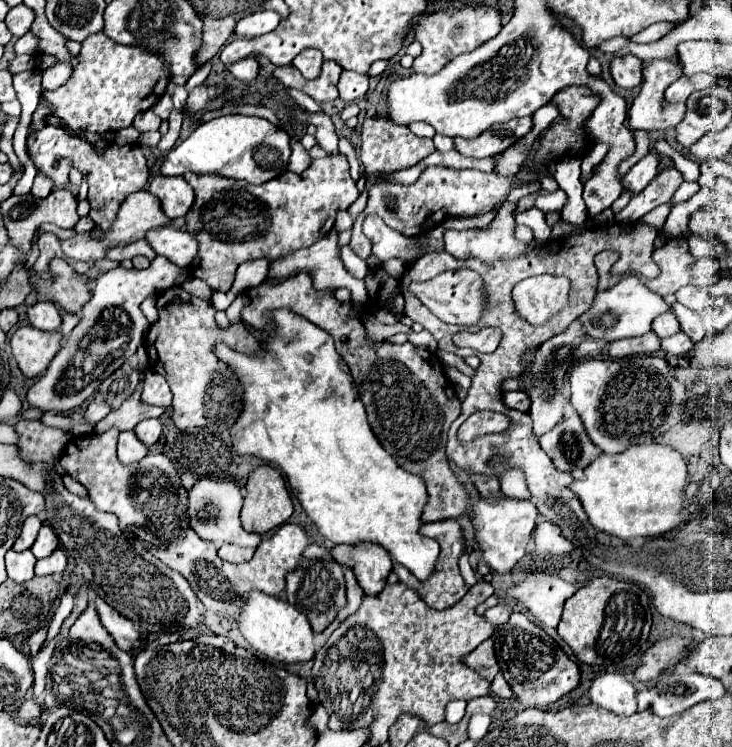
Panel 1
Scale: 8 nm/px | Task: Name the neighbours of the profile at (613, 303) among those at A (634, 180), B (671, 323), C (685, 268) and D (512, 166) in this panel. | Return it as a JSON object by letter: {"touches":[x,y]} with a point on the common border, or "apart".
{"A":"apart","B":{"touches":[658,316]},"C":{"touches":[655,292]},"D":"apart"}

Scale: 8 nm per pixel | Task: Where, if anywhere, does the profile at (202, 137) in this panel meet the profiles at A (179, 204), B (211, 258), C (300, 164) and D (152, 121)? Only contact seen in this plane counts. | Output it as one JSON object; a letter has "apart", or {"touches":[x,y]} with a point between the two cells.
{"A":{"touches":[171,175]},"B":{"touches":[234,178]},"C":{"touches":[290,152]},"D":"apart"}

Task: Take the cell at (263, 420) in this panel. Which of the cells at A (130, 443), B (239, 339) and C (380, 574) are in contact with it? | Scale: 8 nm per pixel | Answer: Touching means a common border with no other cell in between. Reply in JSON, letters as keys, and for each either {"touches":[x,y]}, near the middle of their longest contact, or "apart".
{"A":"apart","B":{"touches":[234,371]},"C":{"touches":[368,543]}}

